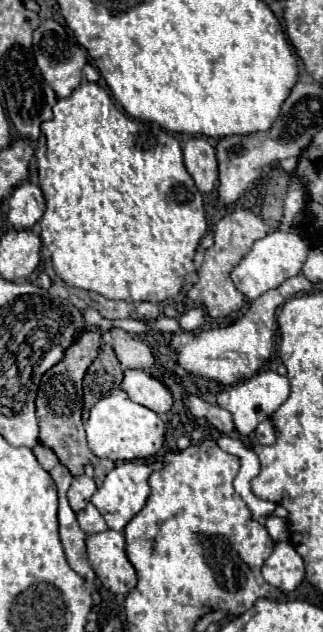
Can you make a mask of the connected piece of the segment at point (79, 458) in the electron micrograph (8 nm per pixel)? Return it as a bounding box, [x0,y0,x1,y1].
[36,329,114,487]

